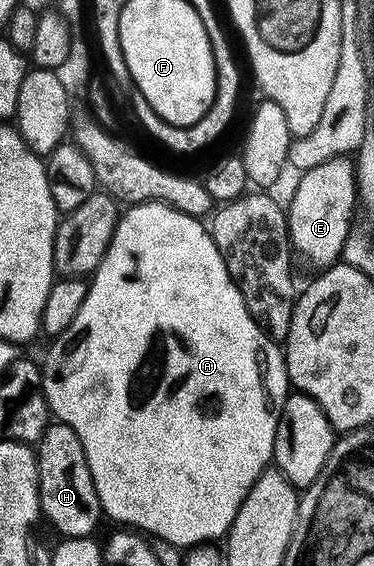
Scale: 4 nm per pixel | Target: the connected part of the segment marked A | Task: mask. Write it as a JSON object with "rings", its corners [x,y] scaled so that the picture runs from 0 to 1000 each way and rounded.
{"rings":[[[412,357],[348,362],[321,380],[318,398],[291,428],[281,456],[241,489],[233,525],[217,548],[206,548],[184,578],[134,602],[136,617],[126,631],[110,636],[126,719],[155,747],[182,749],[206,774],[217,774],[217,788],[227,788],[227,809],[249,837],[249,859],[259,859],[259,880],[289,920],[310,919],[318,924],[310,928],[380,936],[396,949],[471,961],[481,972],[586,958],[604,949],[655,873],[733,807],[738,756],[773,698],[759,624],[749,610],[743,615],[703,588],[711,585],[660,544],[668,544],[666,532],[620,495],[607,466],[540,387],[479,375],[449,360]]]}

